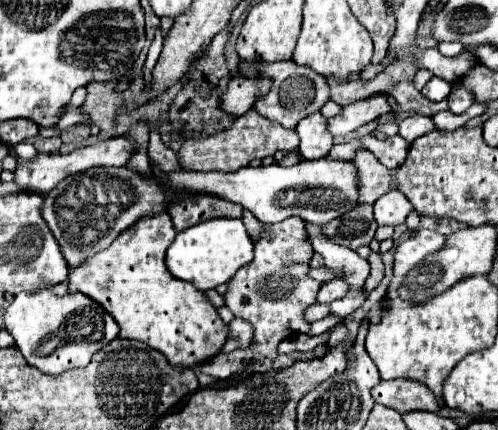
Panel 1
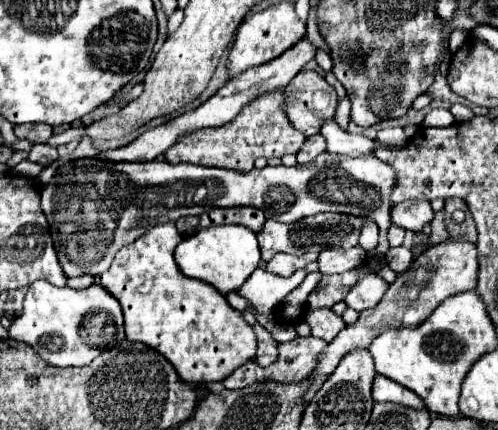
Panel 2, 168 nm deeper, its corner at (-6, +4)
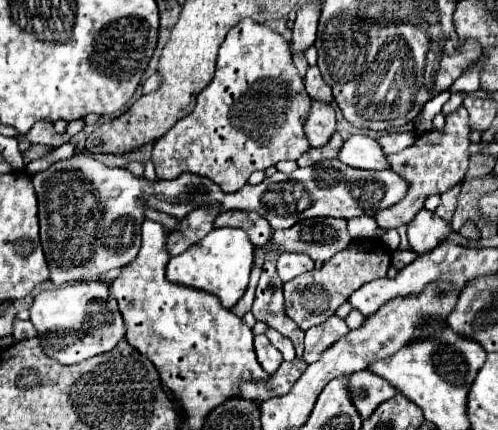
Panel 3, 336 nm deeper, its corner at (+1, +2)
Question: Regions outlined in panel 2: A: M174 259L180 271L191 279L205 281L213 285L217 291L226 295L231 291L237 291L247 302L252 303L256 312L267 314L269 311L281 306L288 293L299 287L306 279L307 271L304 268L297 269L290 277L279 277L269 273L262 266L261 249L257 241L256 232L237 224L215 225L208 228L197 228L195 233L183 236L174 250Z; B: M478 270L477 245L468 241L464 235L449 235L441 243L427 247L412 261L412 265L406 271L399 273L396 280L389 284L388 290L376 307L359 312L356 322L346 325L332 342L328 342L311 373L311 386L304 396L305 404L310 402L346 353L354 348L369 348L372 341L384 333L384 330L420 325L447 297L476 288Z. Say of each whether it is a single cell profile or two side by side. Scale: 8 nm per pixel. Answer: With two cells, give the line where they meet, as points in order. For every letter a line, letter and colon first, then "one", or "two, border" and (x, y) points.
A: two, border (261, 265), (243, 281), (237, 292)
B: one

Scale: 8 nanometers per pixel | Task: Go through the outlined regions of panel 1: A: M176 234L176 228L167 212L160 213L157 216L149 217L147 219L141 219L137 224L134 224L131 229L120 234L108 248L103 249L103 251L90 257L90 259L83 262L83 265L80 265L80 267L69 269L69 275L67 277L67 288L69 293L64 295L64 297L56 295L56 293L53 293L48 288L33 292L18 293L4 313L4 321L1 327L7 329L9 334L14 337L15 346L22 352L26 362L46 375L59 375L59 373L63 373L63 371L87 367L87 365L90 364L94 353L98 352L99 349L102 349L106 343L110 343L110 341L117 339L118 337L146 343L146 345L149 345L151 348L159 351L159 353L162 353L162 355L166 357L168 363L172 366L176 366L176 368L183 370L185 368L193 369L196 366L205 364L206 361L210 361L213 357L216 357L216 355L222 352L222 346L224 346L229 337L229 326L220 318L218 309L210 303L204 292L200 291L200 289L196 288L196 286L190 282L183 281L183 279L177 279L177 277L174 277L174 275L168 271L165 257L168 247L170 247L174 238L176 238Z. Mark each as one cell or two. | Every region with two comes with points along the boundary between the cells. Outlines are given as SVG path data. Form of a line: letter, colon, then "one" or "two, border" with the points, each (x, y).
A: two, border (69, 292), (82, 292), (95, 300), (113, 318), (118, 326), (119, 336)

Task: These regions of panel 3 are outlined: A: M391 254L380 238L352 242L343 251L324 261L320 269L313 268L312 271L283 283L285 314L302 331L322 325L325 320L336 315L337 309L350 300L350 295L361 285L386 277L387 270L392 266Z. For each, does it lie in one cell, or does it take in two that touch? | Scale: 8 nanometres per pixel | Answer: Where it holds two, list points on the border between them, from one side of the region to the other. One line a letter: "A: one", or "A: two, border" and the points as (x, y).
A: one

